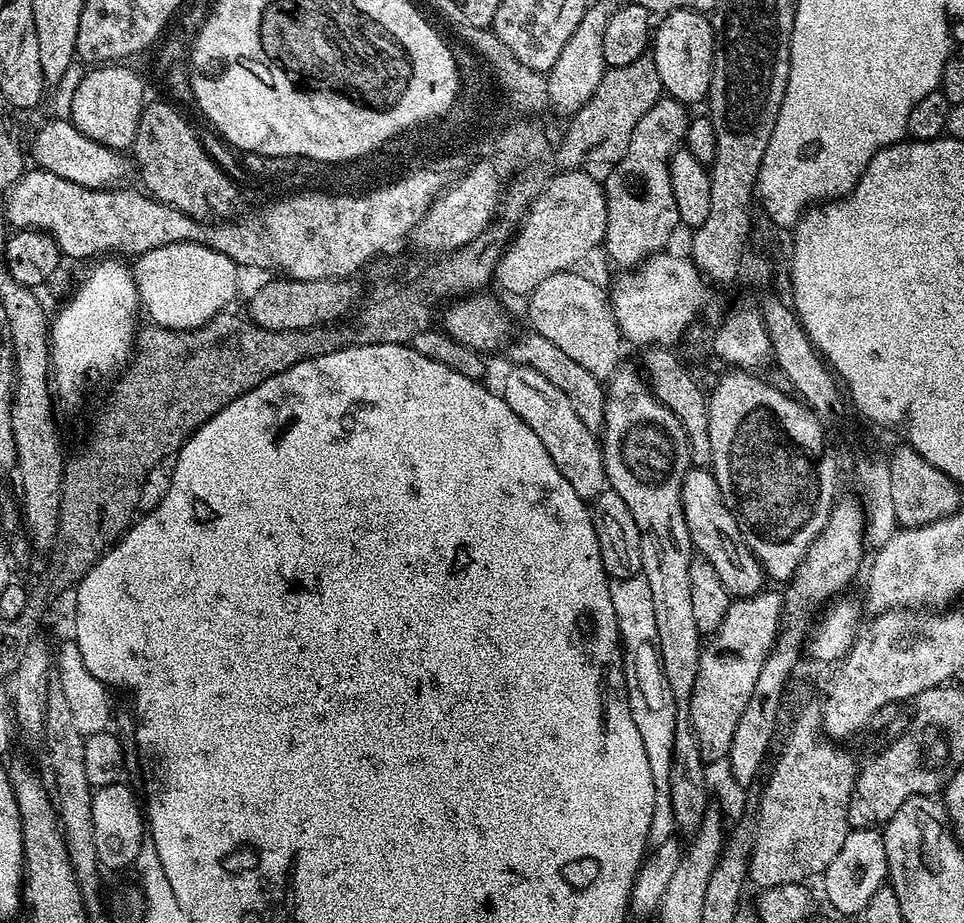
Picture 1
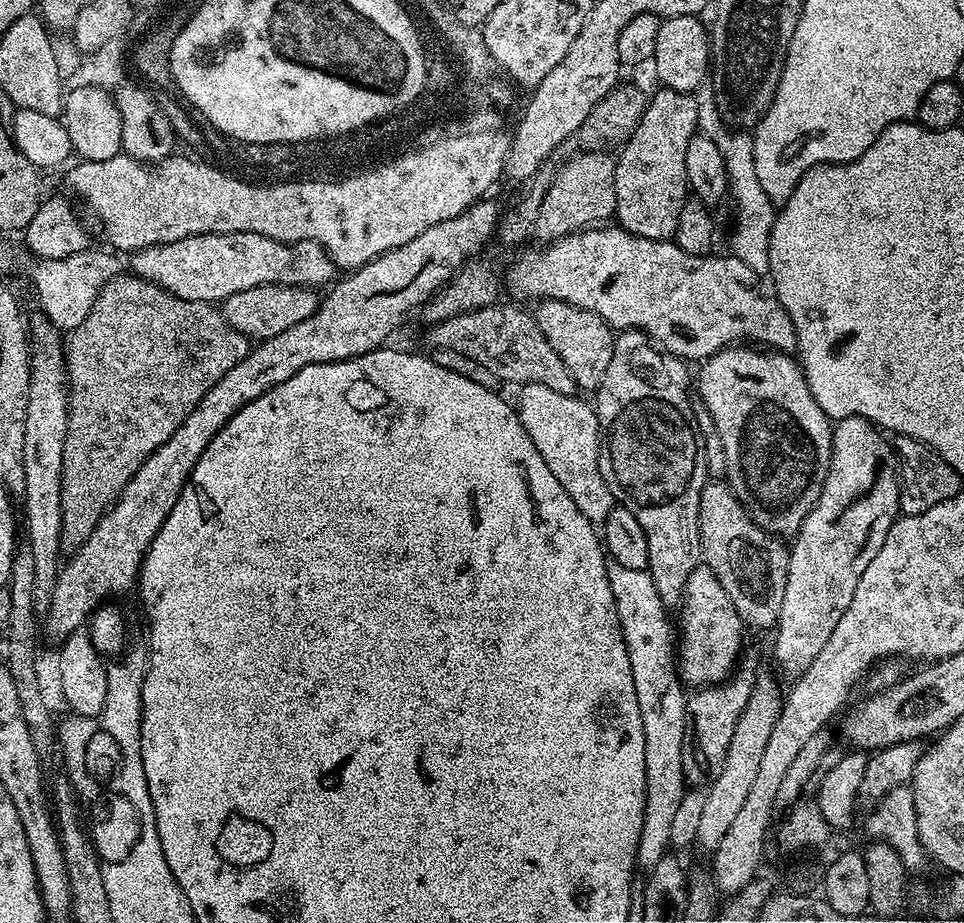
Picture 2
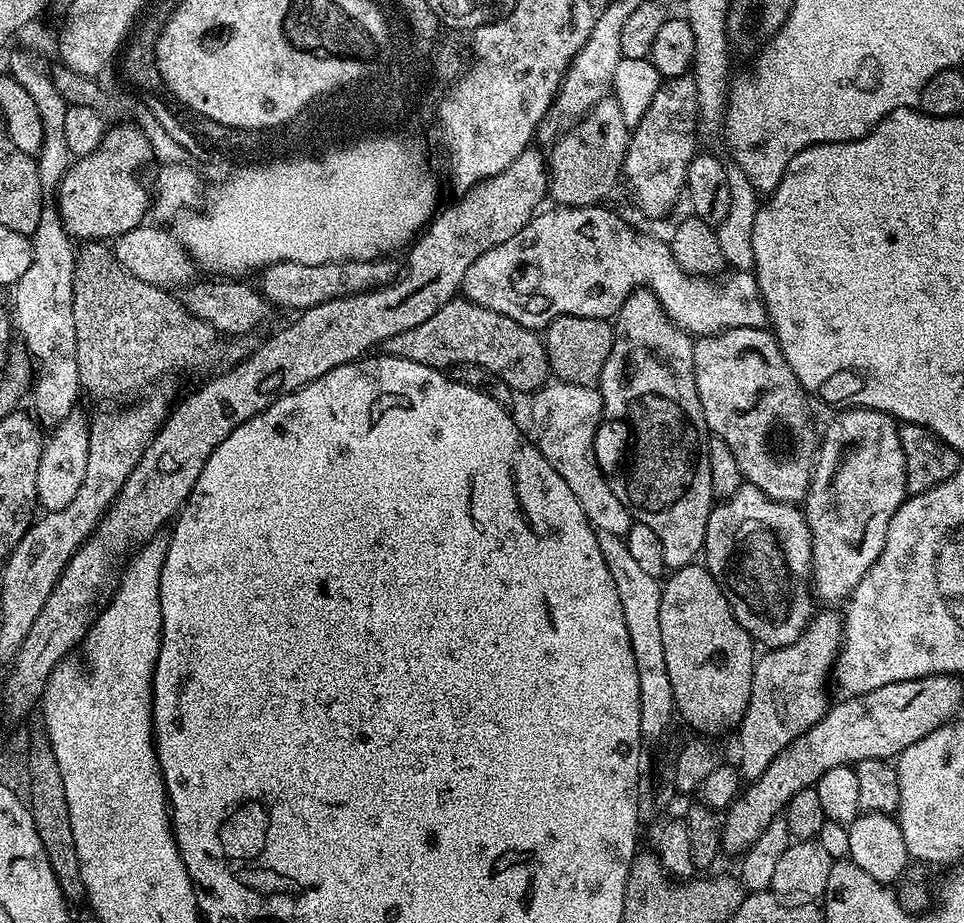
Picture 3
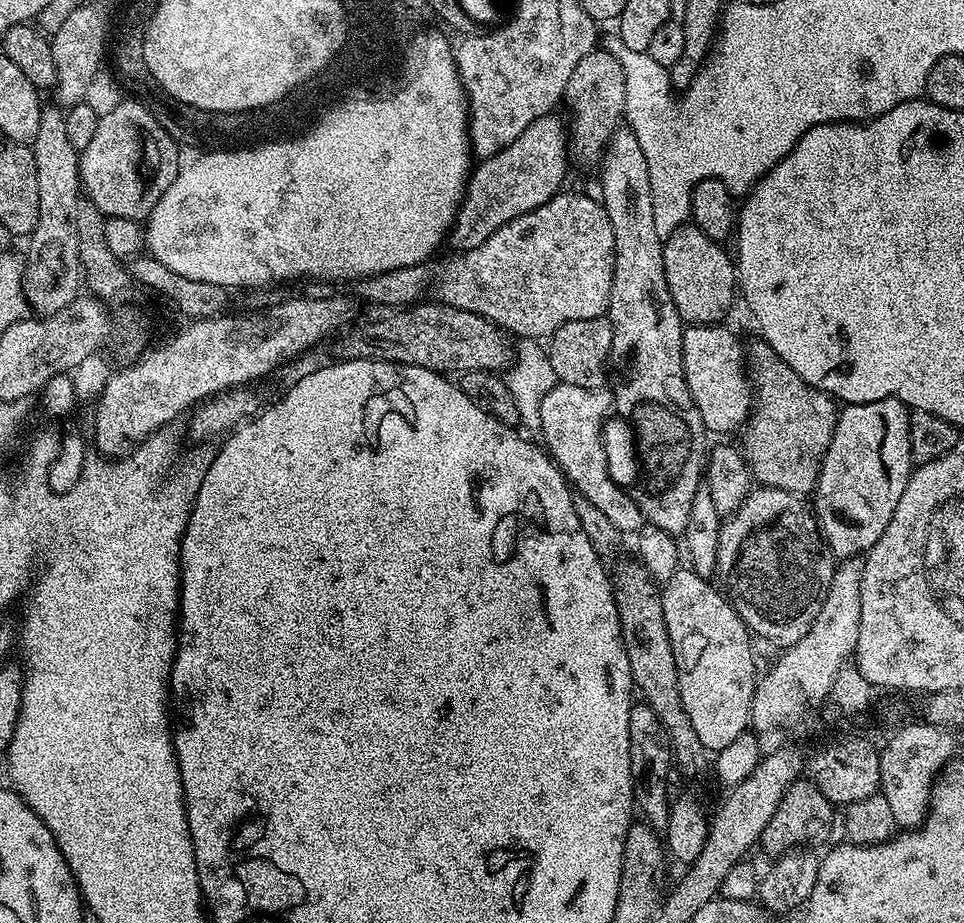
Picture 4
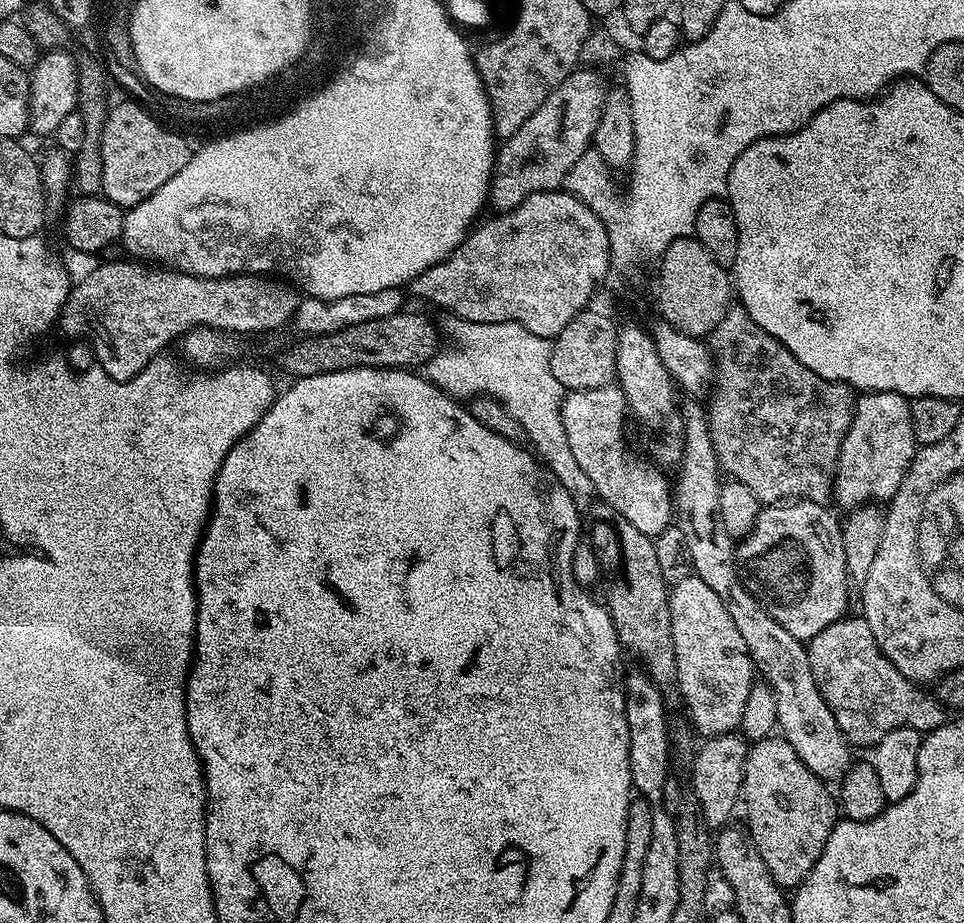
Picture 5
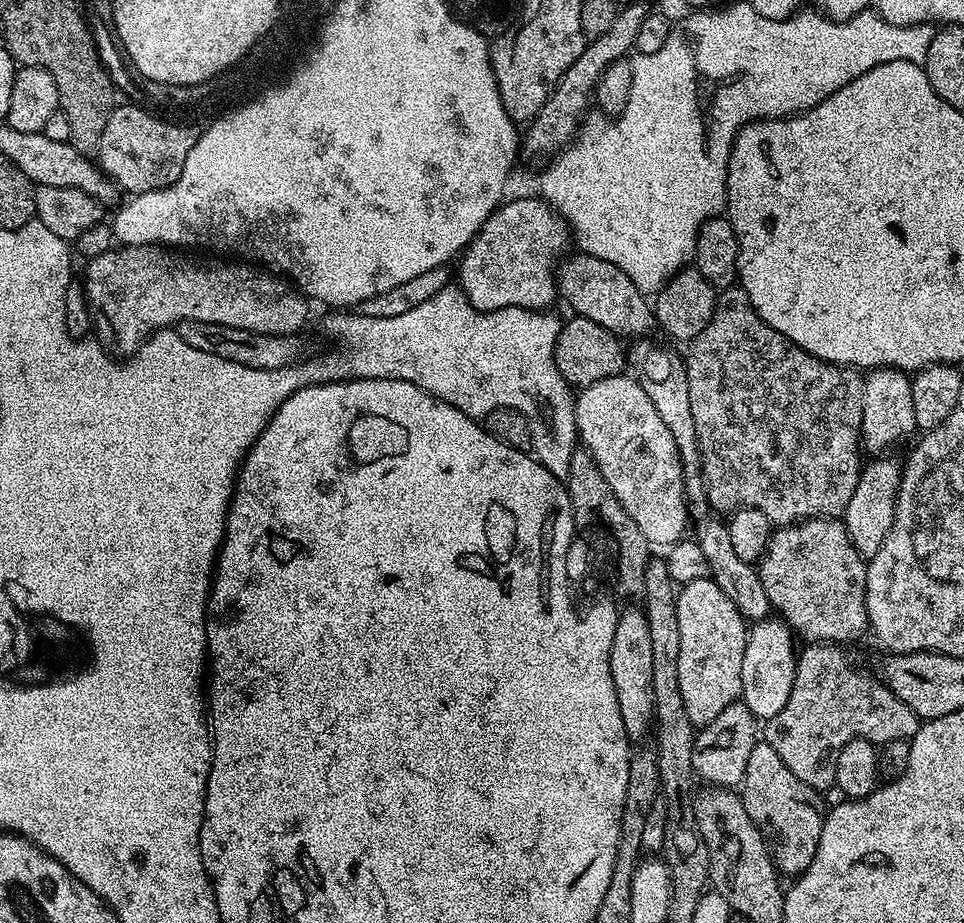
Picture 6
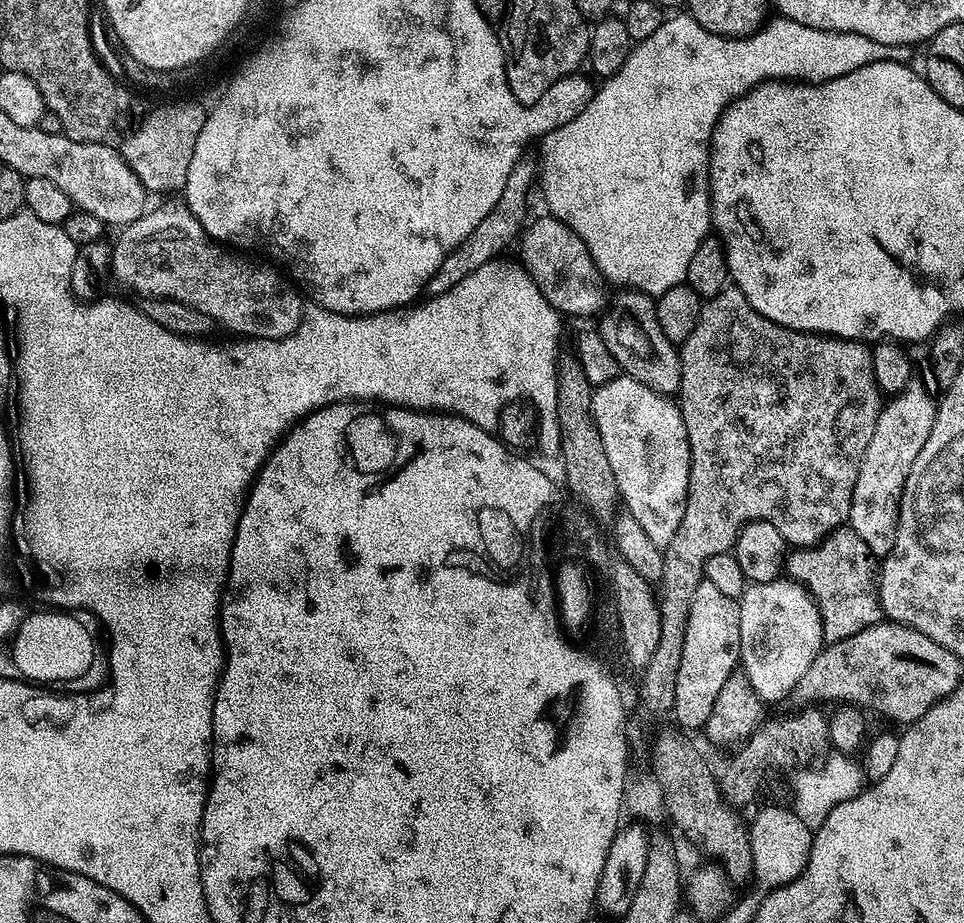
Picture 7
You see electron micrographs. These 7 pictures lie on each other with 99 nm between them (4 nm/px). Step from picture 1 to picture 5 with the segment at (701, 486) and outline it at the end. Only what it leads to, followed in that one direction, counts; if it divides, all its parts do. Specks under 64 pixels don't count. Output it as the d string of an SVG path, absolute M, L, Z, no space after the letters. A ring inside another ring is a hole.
M809 500L769 504L761 507L750 534L736 544L736 566L740 569L741 580L768 609L778 626L786 626L794 638L805 642L812 640L814 634L826 630L826 626L845 619L850 612L850 577L846 570L846 546L842 546L842 524L839 519L836 521L830 509Z

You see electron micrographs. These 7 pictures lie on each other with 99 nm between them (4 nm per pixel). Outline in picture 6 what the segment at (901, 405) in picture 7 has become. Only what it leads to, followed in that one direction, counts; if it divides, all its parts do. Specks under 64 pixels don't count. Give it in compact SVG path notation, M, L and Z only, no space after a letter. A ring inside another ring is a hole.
M884 454L863 465L860 469L858 486L854 486L854 495L846 506L842 517L844 529L850 534L850 542L858 550L858 554L871 558L878 554L886 534L891 530L896 513L896 499L900 489L902 464L898 459L891 460L891 455Z

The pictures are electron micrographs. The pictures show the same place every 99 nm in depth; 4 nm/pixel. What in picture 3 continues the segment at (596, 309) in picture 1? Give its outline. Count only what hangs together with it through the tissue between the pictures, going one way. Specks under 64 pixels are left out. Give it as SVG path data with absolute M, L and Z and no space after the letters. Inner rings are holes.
M560 316L554 322L550 322L542 339L551 375L562 384L597 387L602 366L606 366L606 358L610 358L613 331L613 325L608 320L581 316Z

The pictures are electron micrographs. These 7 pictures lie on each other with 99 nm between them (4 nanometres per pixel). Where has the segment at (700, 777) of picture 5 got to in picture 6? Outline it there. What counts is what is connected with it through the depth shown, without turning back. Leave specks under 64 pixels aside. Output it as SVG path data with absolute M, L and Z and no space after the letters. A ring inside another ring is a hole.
M742 702L726 706L714 722L703 725L696 733L696 749L692 759L692 771L713 788L735 789L743 782L750 752L758 741L758 721Z

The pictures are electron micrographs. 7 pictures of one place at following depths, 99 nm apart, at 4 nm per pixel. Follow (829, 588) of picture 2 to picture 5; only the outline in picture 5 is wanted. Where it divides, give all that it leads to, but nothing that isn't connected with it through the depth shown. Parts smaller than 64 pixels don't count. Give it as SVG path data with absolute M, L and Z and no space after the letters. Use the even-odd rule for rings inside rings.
M864 392L857 395L850 430L846 430L836 463L835 503L840 503L844 510L851 510L861 504L891 501L892 495L902 486L904 475L917 451L909 397L899 396L896 392Z

